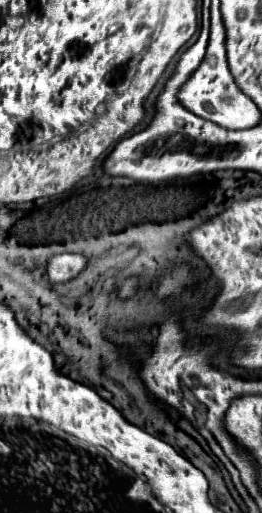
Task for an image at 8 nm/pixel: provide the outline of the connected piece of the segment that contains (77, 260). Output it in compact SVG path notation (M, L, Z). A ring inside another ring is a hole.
M56 254L46 262L46 274L52 284L66 284L88 268L88 258L82 254Z

